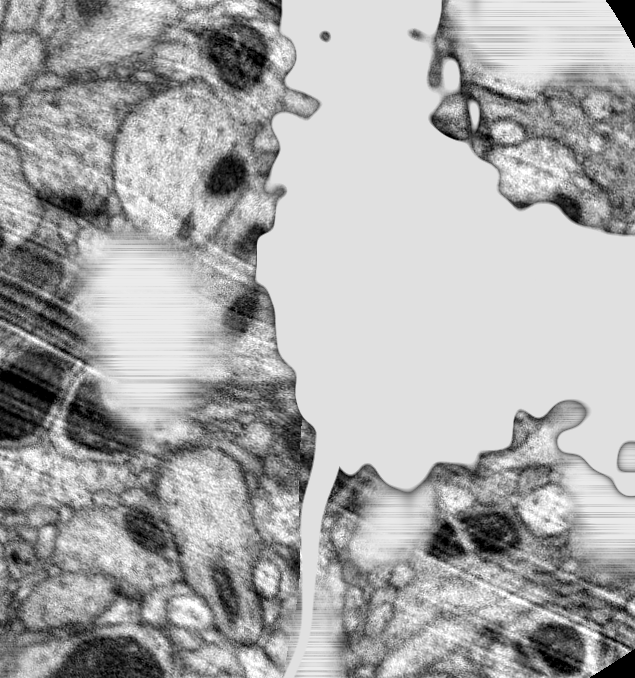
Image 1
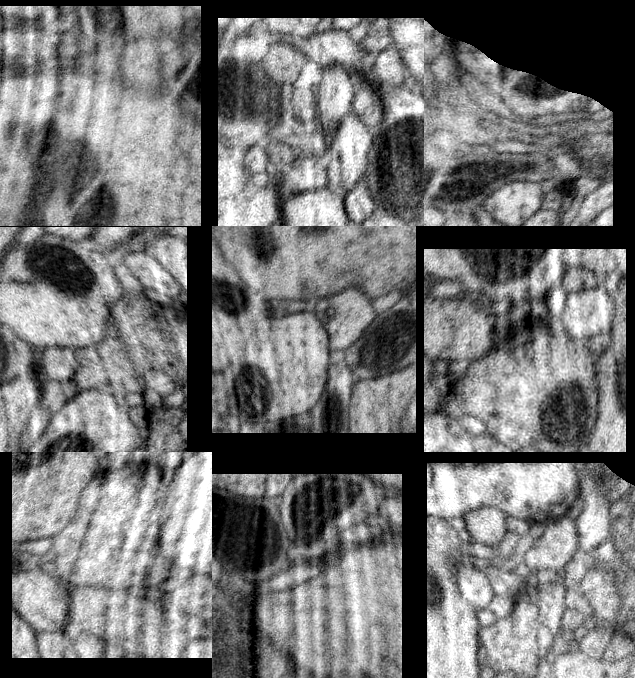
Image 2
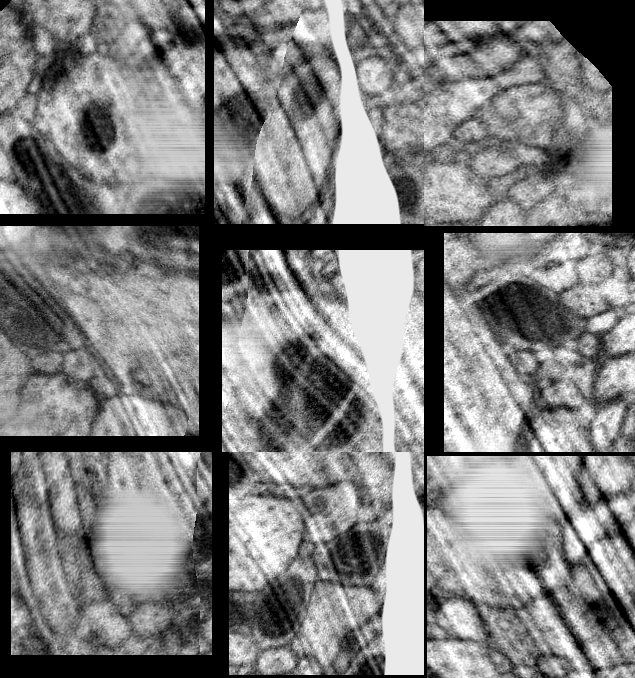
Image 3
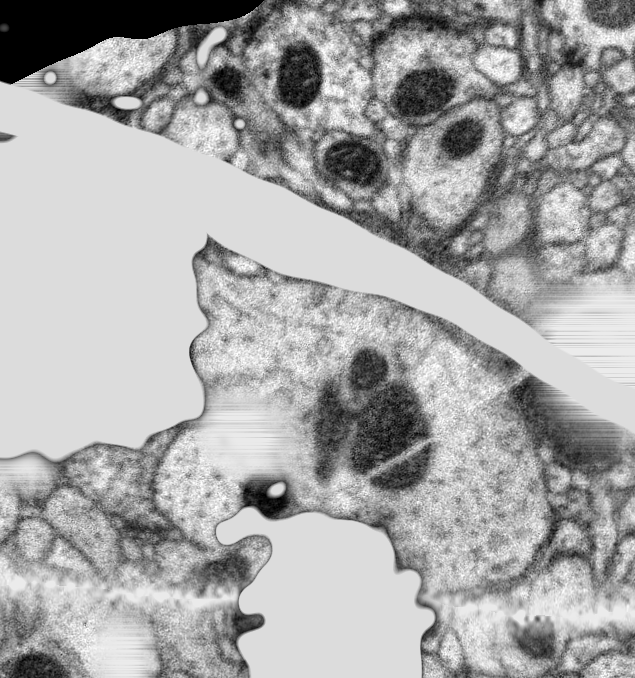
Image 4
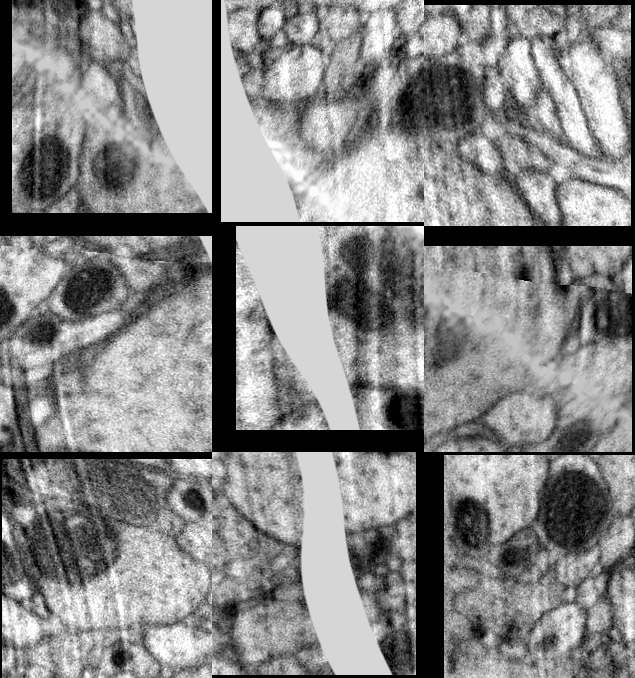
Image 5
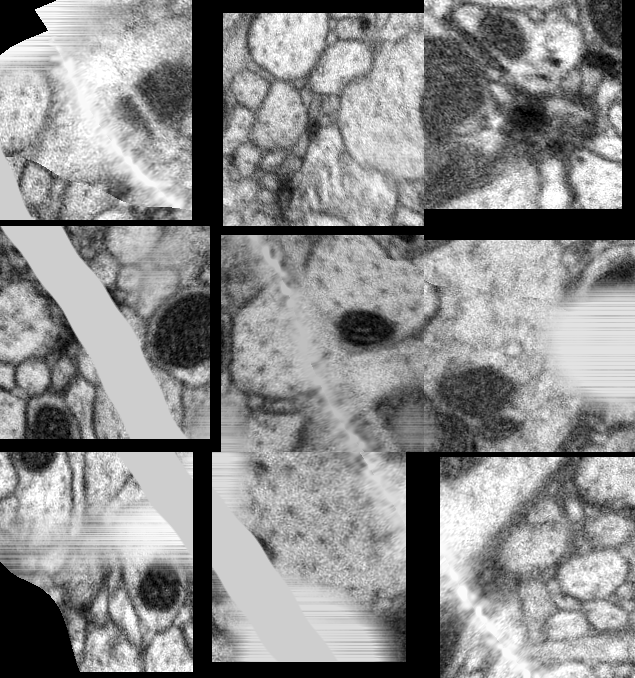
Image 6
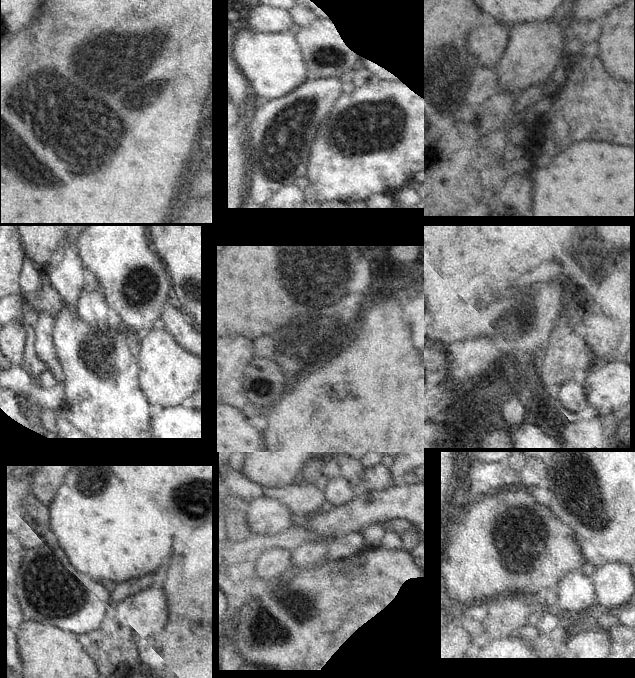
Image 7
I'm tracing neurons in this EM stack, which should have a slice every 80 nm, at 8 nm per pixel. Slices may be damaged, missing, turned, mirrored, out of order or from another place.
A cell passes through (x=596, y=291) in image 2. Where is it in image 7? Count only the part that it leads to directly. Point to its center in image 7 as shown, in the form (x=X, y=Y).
(x=614, y=585)

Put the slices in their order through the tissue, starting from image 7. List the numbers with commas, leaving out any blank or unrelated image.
7, 6, 5, 4, 3, 2, 1

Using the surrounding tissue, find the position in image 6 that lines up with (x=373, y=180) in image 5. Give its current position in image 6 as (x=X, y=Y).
(x=455, y=519)

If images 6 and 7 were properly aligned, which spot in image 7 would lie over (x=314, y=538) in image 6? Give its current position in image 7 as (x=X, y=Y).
(x=432, y=241)

